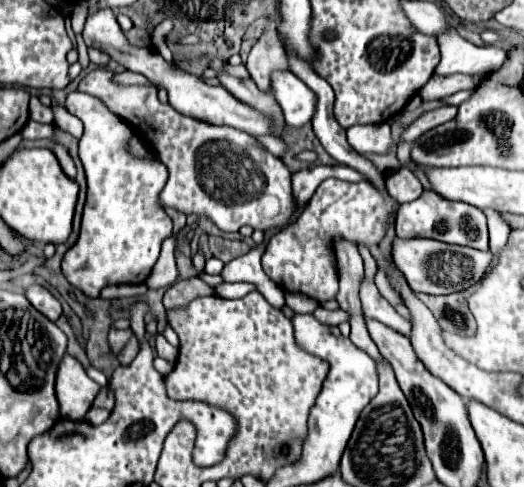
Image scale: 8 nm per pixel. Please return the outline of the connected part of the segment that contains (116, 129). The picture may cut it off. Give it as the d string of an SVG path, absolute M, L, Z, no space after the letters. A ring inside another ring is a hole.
M70 92L66 110L82 120L84 134L79 140L80 160L86 170L88 198L82 216L82 230L78 242L64 254L61 270L68 282L80 288L86 296L98 298L100 290L108 284L142 284L146 282L152 266L158 260L162 242L172 236L172 218L158 206L158 194L168 180L168 168L152 158L138 158L128 150L132 130L114 112L110 112L98 98L82 92Z

